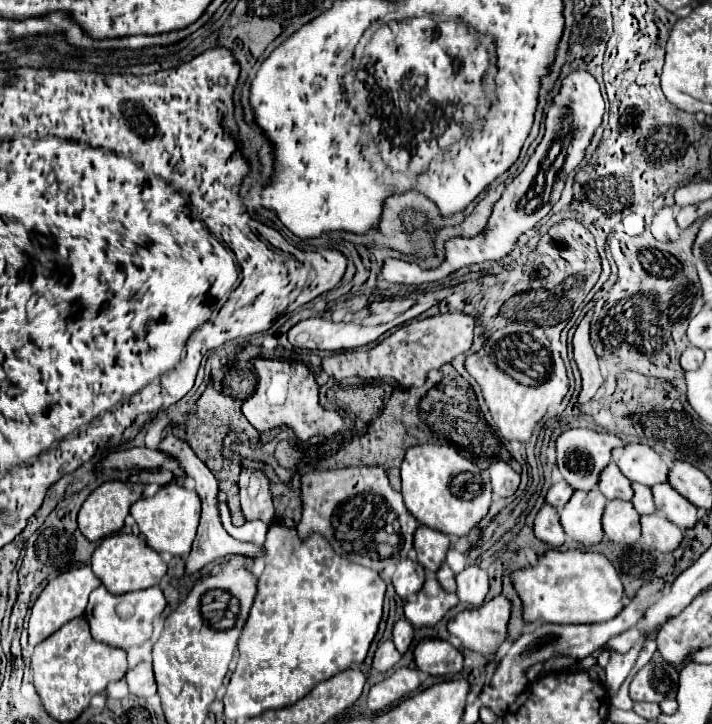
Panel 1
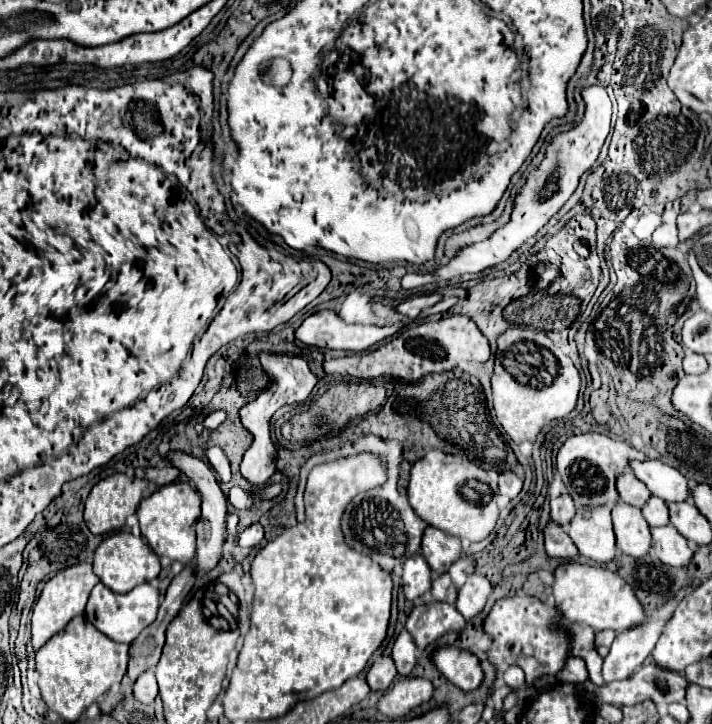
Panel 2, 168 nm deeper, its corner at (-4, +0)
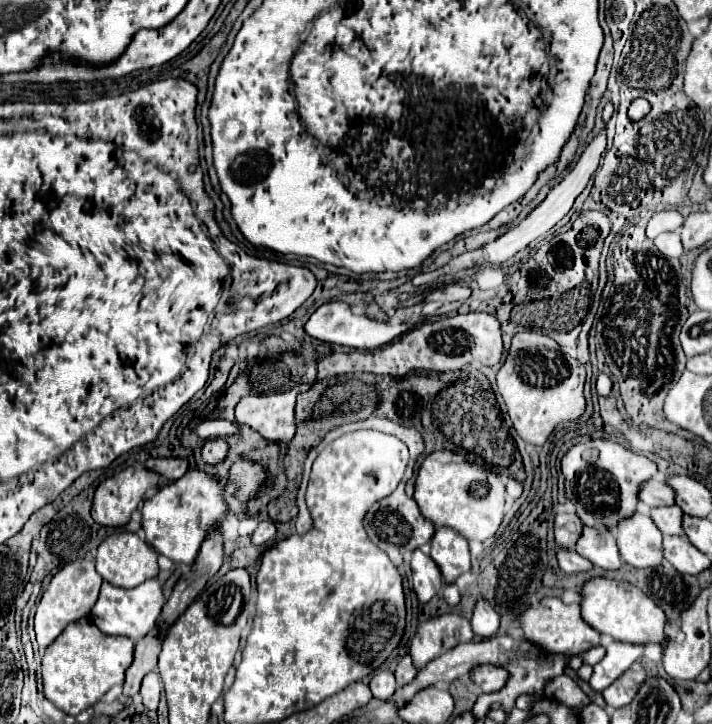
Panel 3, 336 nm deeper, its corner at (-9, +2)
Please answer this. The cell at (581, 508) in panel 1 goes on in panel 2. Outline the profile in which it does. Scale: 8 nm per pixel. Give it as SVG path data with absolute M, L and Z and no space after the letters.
M578 508L568 530L578 552L594 562L606 564L616 554L616 538L612 532L610 508Z

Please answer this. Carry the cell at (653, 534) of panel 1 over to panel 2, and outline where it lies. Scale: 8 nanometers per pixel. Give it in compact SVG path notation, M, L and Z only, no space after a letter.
M670 524L650 528L650 532L652 532L652 552L658 560L662 560L662 564L686 566L692 560L694 550L690 550L686 538Z

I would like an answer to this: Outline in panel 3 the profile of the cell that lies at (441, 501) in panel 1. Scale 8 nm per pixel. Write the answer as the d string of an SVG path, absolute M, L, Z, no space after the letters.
M447 450L431 452L419 468L415 480L415 502L421 514L435 526L449 526L467 540L487 540L495 536L505 514L505 484L497 474L485 472L471 462L459 462Z

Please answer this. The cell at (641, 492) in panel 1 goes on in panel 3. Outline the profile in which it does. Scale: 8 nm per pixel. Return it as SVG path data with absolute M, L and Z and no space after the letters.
M675 504L673 506L657 506L651 510L651 518L657 524L657 528L669 536L683 532L681 530L681 516L683 516L683 512Z

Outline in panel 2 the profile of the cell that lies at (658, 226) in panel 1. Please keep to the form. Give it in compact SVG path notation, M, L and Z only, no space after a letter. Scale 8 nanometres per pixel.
M666 222L662 224L656 232L654 232L654 238L656 238L656 244L662 246L662 248L672 248L678 244L678 236L676 236L676 224L674 222Z

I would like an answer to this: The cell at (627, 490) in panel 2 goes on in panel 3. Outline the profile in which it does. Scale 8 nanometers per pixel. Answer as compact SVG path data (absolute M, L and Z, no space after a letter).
M651 478L639 488L639 500L647 506L669 506L673 504L673 490L665 482Z

